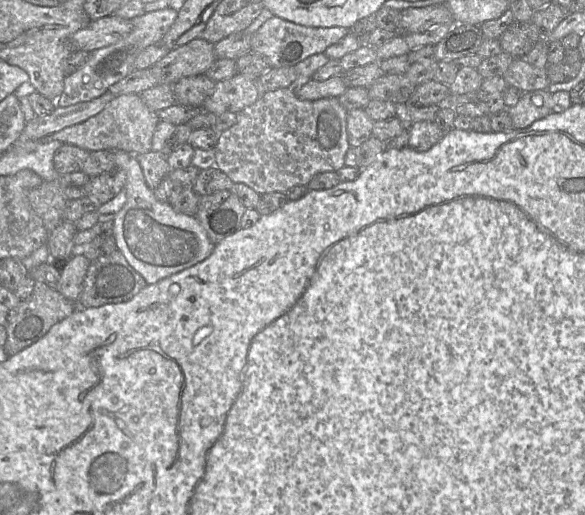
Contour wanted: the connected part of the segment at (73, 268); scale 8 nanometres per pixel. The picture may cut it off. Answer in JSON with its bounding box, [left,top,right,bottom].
[57,255,90,302]

